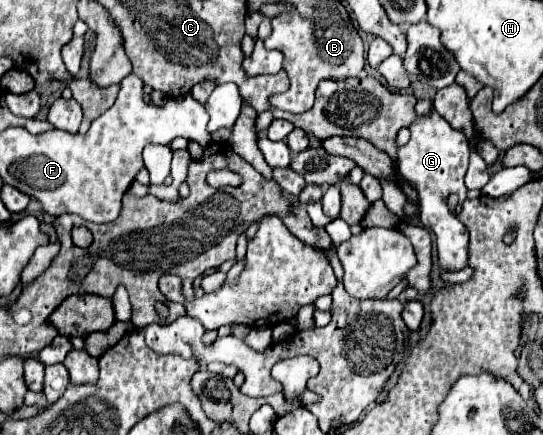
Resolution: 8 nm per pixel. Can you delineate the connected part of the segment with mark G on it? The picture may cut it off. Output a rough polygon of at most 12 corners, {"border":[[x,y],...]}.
{"border":[[432,100],[416,102],[402,176],[444,270],[466,266],[468,230],[466,200],[468,138]]}

